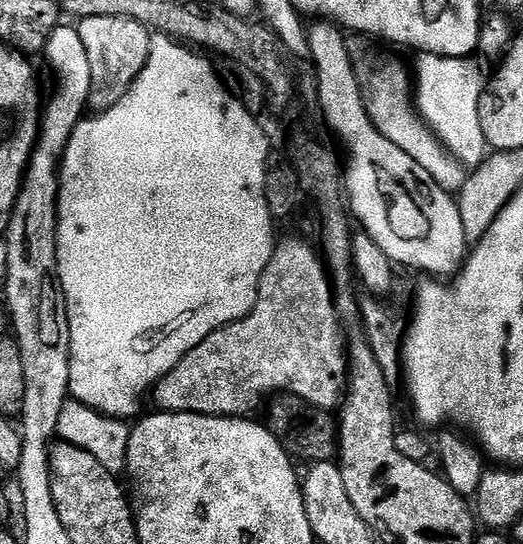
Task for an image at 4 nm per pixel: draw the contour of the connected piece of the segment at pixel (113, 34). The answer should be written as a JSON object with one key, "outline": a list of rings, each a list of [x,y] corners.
{"outline":[[[91,16],[82,18],[76,23],[79,36],[83,40],[83,48],[87,48],[87,60],[91,60],[91,88],[89,89],[88,109],[100,112],[119,104],[123,96],[133,87],[133,82],[141,73],[149,59],[149,27],[139,24],[130,18],[116,18],[115,16]]]}

